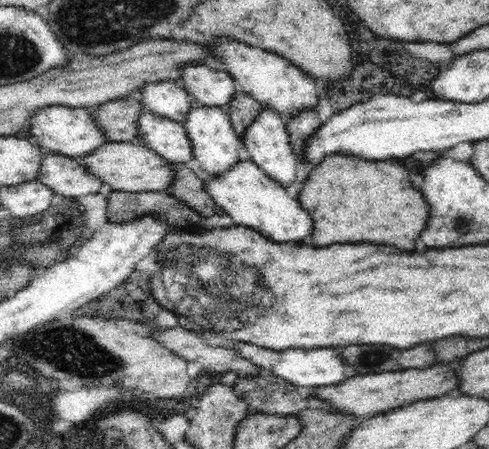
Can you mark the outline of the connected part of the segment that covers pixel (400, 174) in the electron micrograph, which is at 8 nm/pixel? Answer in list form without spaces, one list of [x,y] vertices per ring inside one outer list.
[[[332,154],[313,166],[297,200],[314,219],[314,231],[309,236],[316,247],[360,239],[360,243],[392,245],[402,251],[414,249],[414,239],[428,221],[428,205],[420,190],[412,189],[408,169],[392,161]]]

